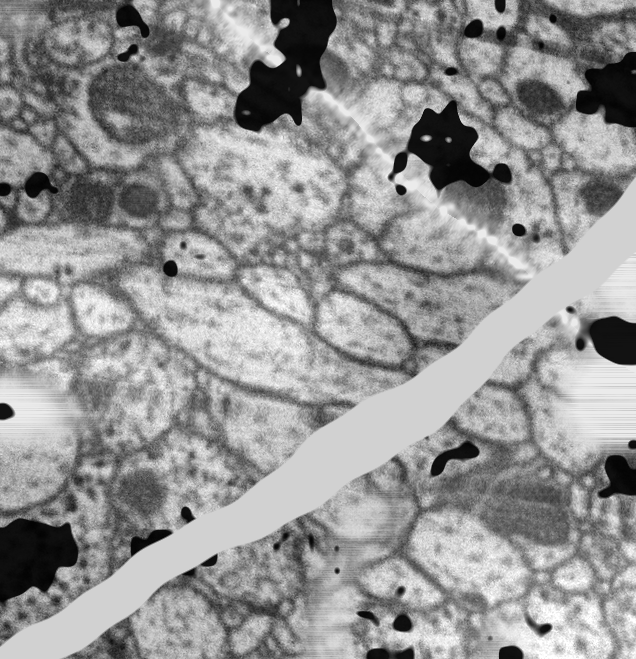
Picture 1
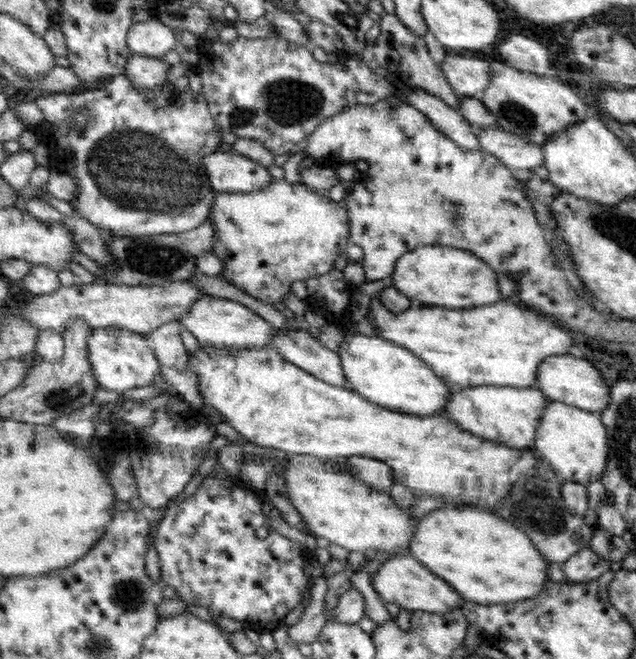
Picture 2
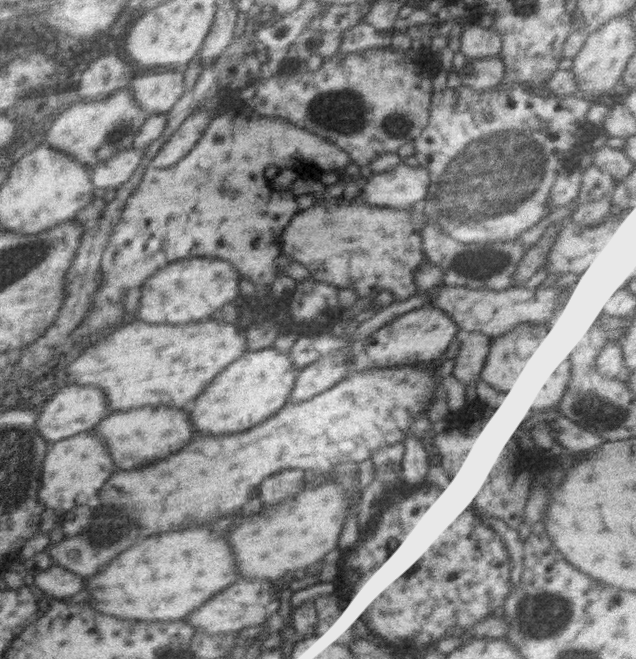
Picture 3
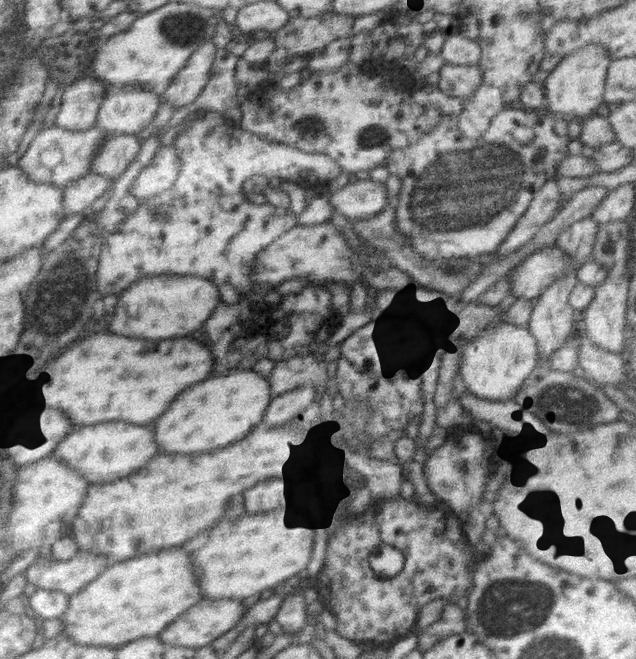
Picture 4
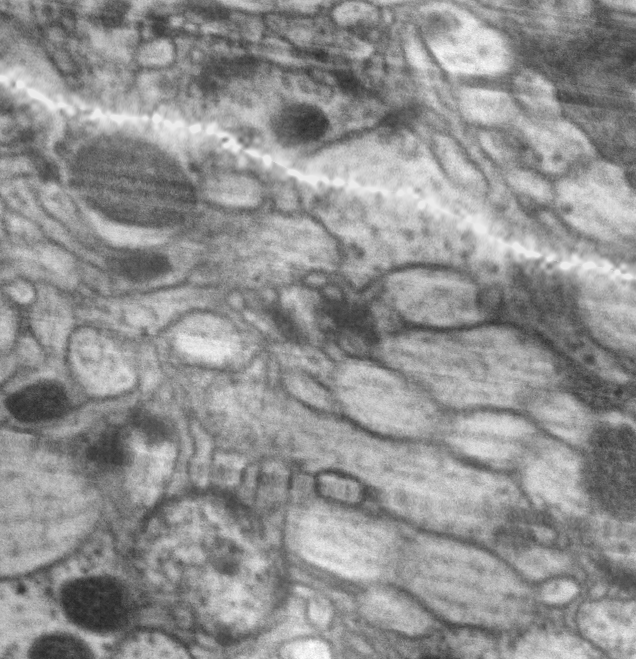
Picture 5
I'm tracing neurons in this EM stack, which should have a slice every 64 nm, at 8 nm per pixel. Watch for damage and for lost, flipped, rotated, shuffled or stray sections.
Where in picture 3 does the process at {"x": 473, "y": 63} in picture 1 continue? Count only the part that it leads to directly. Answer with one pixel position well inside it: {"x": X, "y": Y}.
{"x": 157, "y": 92}

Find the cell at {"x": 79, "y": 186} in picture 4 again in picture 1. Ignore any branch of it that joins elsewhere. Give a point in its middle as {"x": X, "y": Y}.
{"x": 521, "y": 133}

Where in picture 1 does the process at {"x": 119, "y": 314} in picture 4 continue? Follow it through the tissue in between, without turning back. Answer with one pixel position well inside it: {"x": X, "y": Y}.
{"x": 424, "y": 240}

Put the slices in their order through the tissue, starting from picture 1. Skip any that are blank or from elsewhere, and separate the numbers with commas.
1, 2, 3, 5, 4

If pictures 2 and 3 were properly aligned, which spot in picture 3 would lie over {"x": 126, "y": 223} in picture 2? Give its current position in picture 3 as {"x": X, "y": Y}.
{"x": 514, "y": 225}

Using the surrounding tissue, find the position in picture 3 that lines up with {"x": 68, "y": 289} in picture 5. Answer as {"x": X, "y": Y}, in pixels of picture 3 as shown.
{"x": 546, "y": 282}

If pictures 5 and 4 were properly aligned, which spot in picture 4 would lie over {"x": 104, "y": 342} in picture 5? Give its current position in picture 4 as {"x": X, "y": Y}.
{"x": 502, "y": 346}

